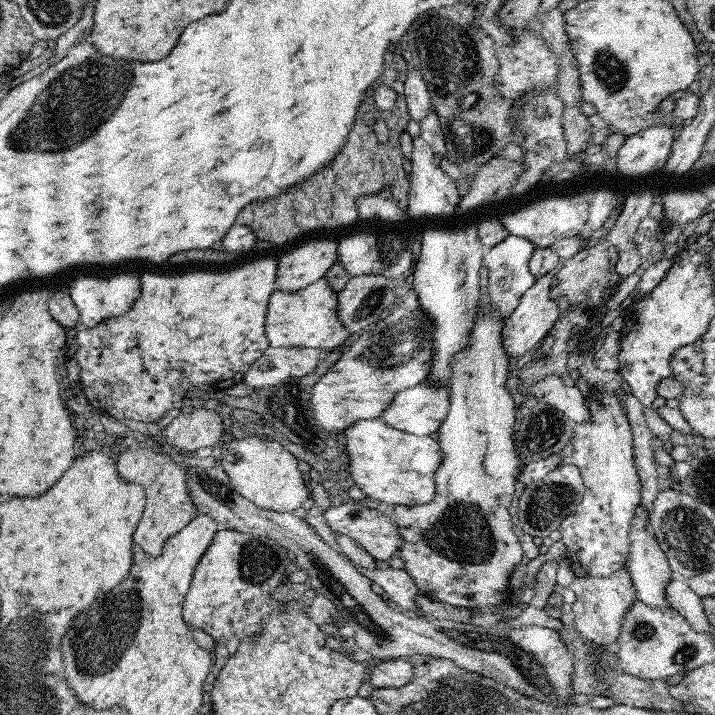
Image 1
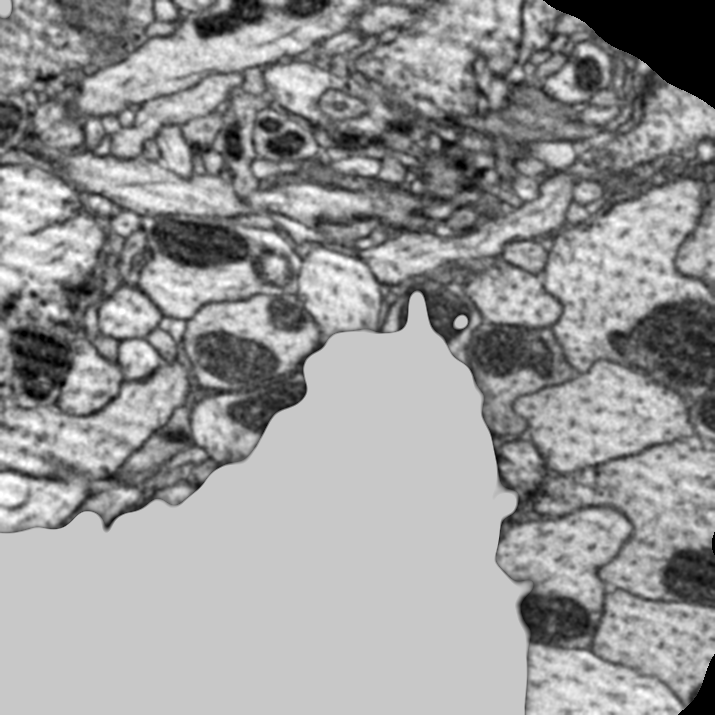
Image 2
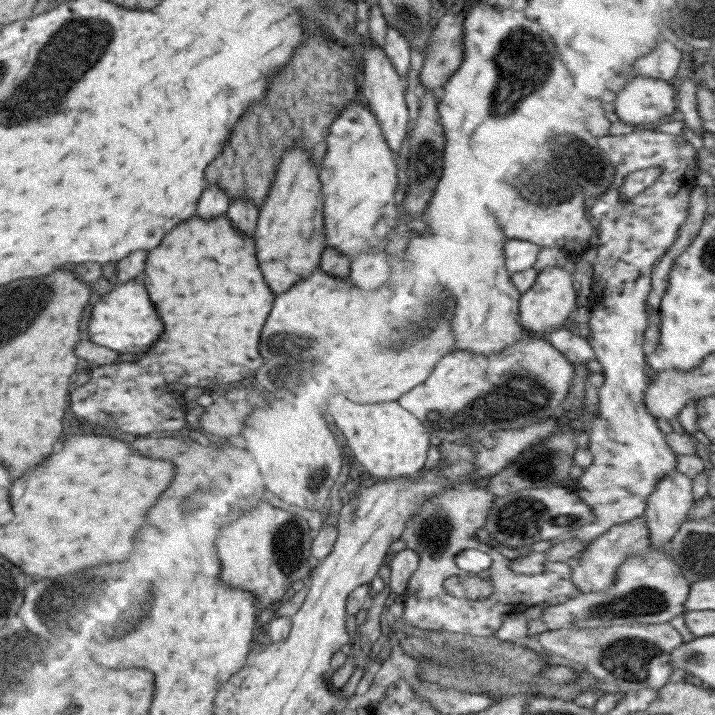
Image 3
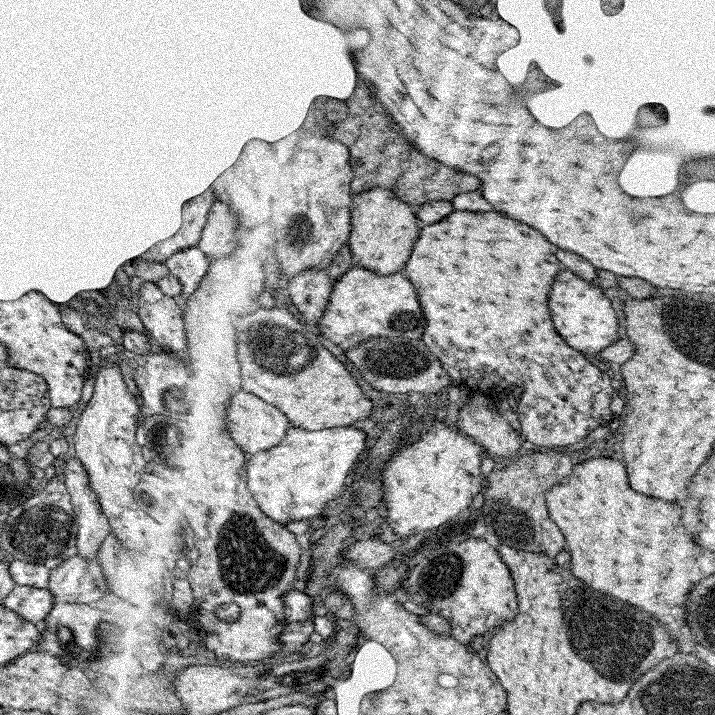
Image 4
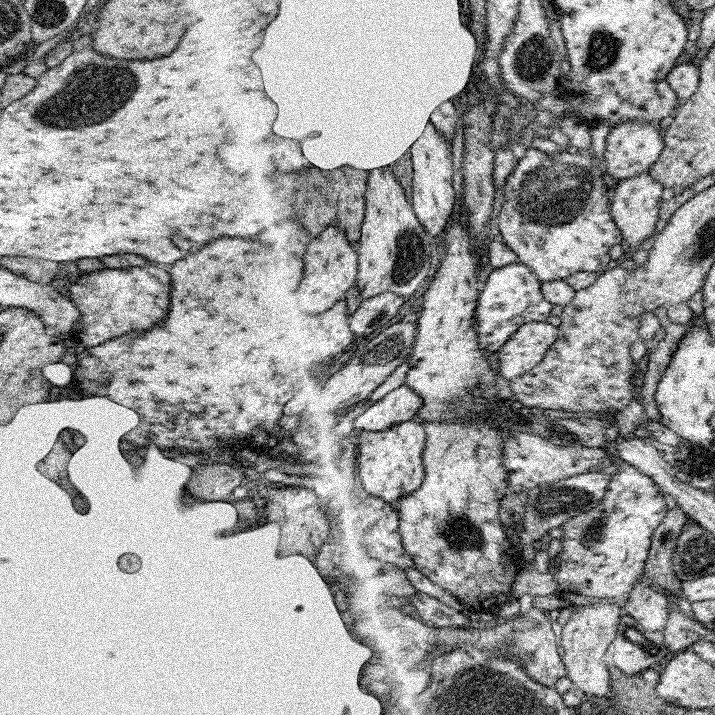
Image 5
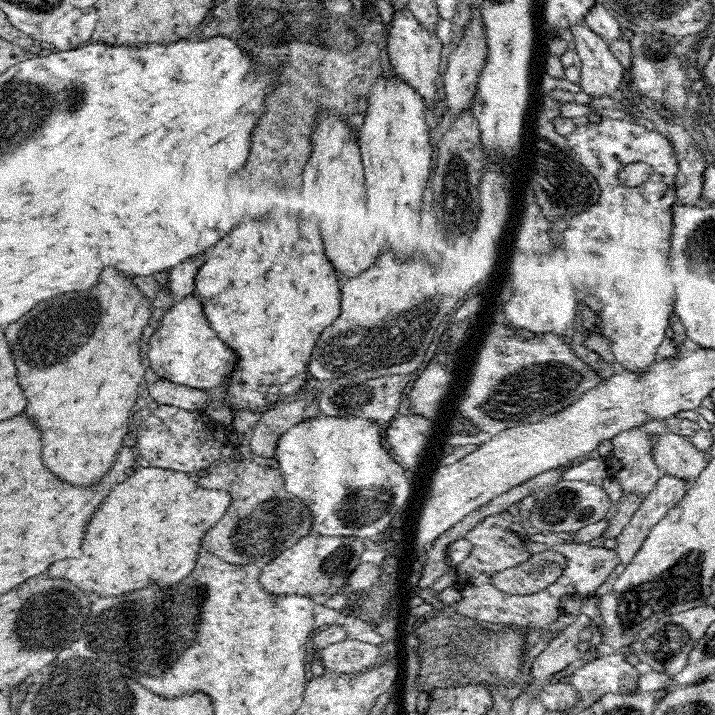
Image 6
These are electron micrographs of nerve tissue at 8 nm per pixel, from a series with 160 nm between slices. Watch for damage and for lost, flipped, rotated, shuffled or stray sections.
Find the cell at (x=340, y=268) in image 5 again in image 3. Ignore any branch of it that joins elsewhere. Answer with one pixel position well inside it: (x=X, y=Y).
(x=287, y=234)

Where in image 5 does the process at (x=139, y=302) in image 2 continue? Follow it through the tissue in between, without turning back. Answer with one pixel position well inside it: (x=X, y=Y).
(x=529, y=342)

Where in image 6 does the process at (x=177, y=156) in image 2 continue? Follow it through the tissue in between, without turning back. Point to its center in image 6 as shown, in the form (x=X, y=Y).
(x=676, y=456)

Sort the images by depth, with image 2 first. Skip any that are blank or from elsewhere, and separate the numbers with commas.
2, 6, 3, 4, 1, 5

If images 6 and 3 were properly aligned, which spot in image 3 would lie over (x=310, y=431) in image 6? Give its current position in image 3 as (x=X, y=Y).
(x=258, y=400)

